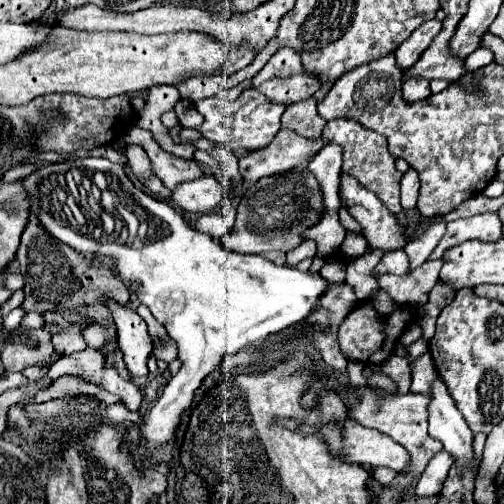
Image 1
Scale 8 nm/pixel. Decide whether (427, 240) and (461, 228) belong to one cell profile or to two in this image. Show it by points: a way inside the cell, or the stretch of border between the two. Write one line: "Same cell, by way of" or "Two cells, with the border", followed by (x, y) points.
Two cells, with the border (429, 260), (429, 256), (432, 254), (432, 251), (436, 249), (438, 243), (440, 243), (442, 237), (445, 235), (445, 232), (447, 231), (447, 222)

